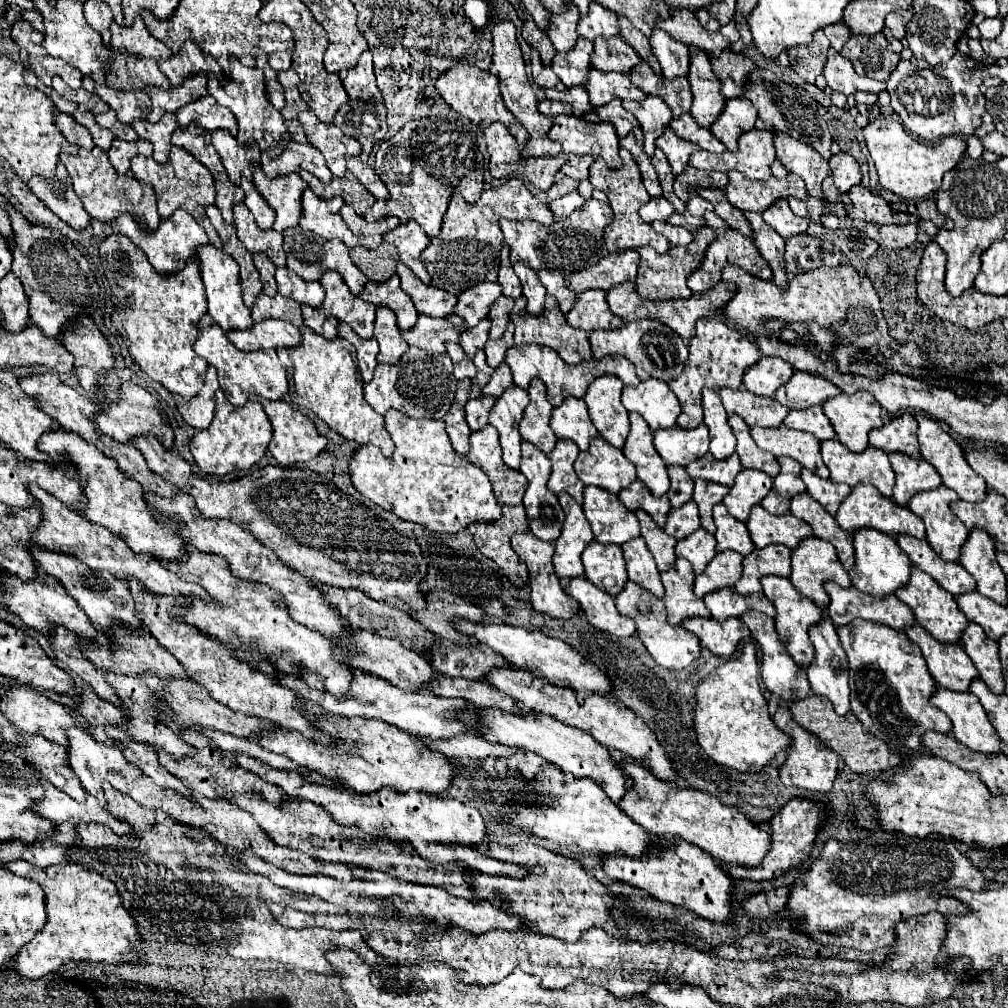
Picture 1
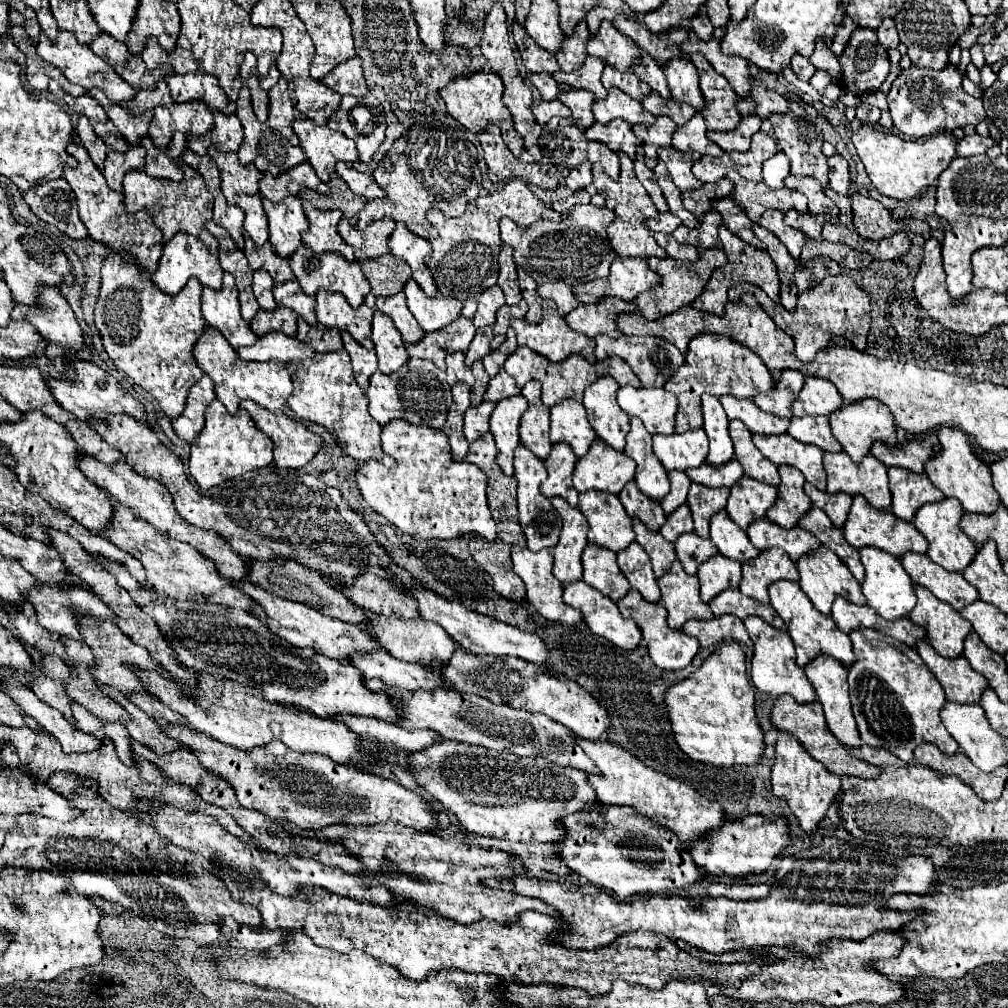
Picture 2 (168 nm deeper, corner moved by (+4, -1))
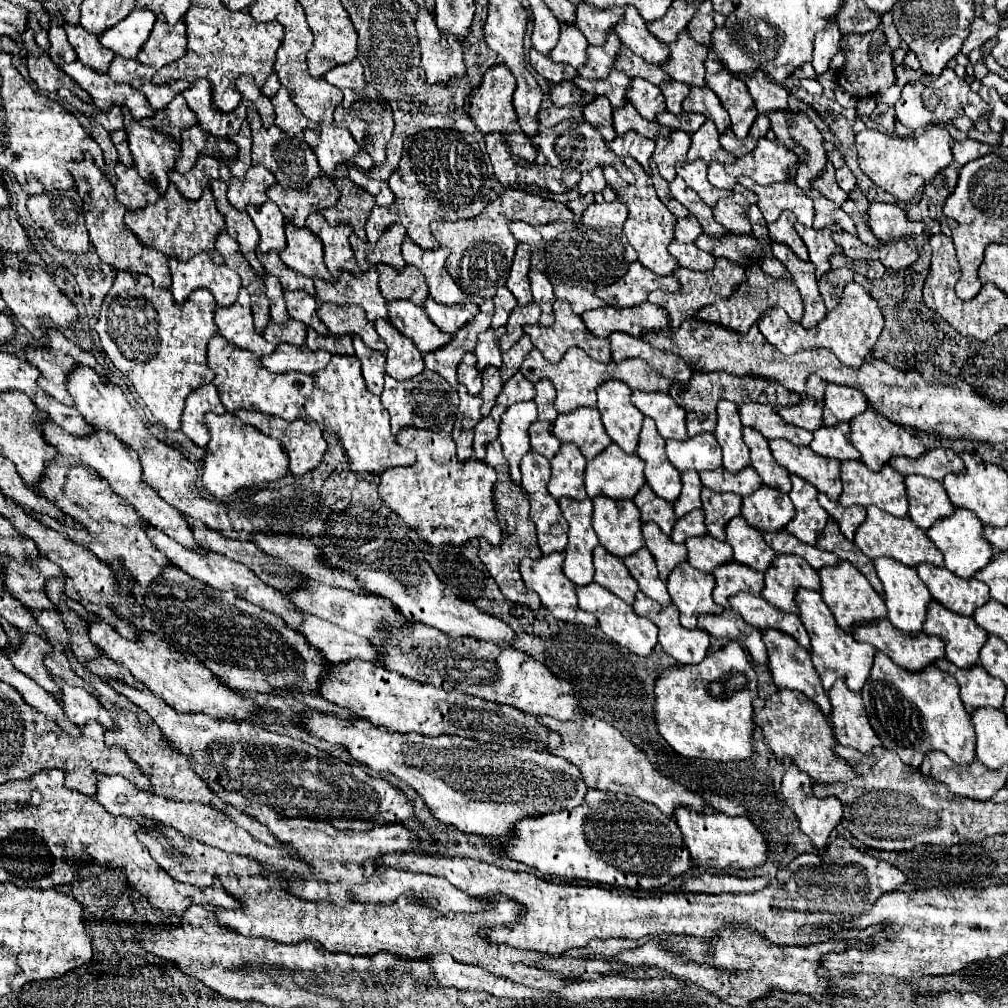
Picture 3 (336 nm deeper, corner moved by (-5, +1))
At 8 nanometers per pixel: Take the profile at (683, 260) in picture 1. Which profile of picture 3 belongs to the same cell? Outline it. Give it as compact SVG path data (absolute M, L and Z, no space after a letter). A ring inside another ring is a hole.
M723 257L717 259L717 263L715 263L715 267L713 267L711 271L699 273L699 271L691 271L691 269L679 267L679 269L675 269L673 275L675 275L675 277L679 279L679 283L681 283L681 291L679 291L679 293L653 291L653 293L649 295L649 301L651 301L651 303L655 303L655 305L659 305L659 307L663 307L663 309L669 311L671 329L679 329L679 325L681 325L685 319L691 319L691 317L693 317L699 309L703 309L705 305L713 305L713 303L719 301L719 299L727 299L727 297L747 279L745 269L743 269L741 265L731 263L729 259L723 259Z

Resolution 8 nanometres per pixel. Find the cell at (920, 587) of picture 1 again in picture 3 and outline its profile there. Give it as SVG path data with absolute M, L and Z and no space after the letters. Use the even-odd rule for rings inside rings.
M931 601L929 605L923 631L927 635L939 637L945 643L945 657L961 669L979 663L979 651L989 637L973 617L959 617L957 613L943 609L943 605L937 601Z

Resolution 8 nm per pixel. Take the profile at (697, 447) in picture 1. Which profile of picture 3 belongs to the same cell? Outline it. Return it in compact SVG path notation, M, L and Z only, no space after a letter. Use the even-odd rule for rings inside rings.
M711 433L695 435L687 441L667 441L667 457L677 471L711 471L721 467L721 449Z

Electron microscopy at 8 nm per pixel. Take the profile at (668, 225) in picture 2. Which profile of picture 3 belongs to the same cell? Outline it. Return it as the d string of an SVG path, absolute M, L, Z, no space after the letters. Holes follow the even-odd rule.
M691 215L687 219L679 219L677 221L677 227L675 227L675 239L681 241L681 243L695 243L697 237L701 235L701 225L699 221Z

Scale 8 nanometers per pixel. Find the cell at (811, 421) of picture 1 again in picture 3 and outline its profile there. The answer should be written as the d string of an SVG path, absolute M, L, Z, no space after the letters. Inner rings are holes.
M839 423L835 427L821 427L817 429L811 441L811 449L819 453L821 457L831 457L837 461L849 461L859 459L859 451L849 441L849 425Z

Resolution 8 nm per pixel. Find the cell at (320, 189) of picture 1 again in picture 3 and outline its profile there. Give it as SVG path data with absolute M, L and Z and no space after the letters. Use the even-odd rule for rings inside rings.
M339 179L339 185L341 185L341 197L333 209L323 211L323 217L331 225L337 225L337 223L351 225L355 235L365 241L367 239L365 223L369 219L371 209L375 207L375 197L371 197L371 193L359 189L349 179Z

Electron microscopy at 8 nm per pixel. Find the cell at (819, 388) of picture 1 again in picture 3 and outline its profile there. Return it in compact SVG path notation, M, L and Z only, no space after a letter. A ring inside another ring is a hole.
M825 385L825 425L833 427L841 421L851 421L863 411L867 411L867 397L859 393L859 389L843 387L843 385Z

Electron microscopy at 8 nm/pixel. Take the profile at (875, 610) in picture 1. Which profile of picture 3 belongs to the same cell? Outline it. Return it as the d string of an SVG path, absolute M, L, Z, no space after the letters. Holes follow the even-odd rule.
M889 619L857 627L853 637L861 643L869 643L875 649L883 651L897 665L911 673L923 671L927 665L933 665L937 659L945 657L943 641L939 641L939 637L927 637L925 633L909 637L895 629L889 623Z

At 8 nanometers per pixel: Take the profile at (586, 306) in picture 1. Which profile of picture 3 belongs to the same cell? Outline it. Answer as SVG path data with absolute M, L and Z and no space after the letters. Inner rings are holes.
M649 301L627 309L601 307L587 311L581 317L587 329L597 337L609 337L615 331L641 337L645 331L669 331L671 325L669 313Z

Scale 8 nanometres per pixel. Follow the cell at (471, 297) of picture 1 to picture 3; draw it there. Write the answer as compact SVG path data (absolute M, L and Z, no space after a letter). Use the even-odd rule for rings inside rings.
M499 287L493 301L495 301L495 315L493 315L491 327L503 327L511 315L513 307L517 305L517 299L513 297L513 293L507 287Z

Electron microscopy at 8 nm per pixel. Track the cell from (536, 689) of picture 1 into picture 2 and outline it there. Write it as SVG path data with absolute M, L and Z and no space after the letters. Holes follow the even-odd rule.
M456 651L450 665L436 667L444 675L444 681L454 685L460 693L480 695L490 699L492 703L506 703L514 709L530 711L530 713L544 713L550 719L566 725L574 735L590 741L598 741L610 731L610 715L606 709L596 703L588 691L582 691L578 683L562 677L552 675L550 671L542 671L542 667L528 663L518 657L494 657L494 655L472 655L466 651Z

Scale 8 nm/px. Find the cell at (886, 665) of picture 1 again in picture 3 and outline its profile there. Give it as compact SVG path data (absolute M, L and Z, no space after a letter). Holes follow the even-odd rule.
M877 651L875 665L861 695L869 715L869 723L875 729L877 737L883 741L883 747L895 751L903 763L911 767L919 767L923 763L923 757L935 749L947 753L959 765L969 765L971 759L975 759L975 729L973 729L971 713L959 699L957 681L951 675L941 673L935 665L923 669L923 673L907 673L903 667L895 665L887 655Z

